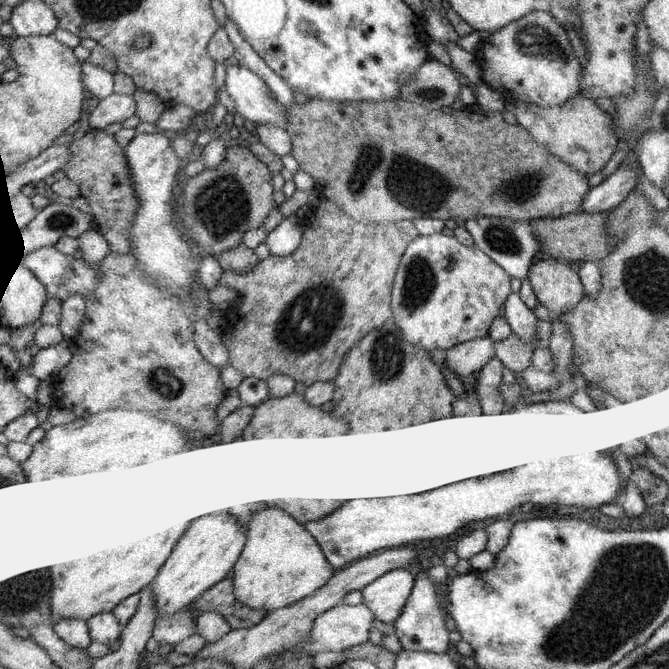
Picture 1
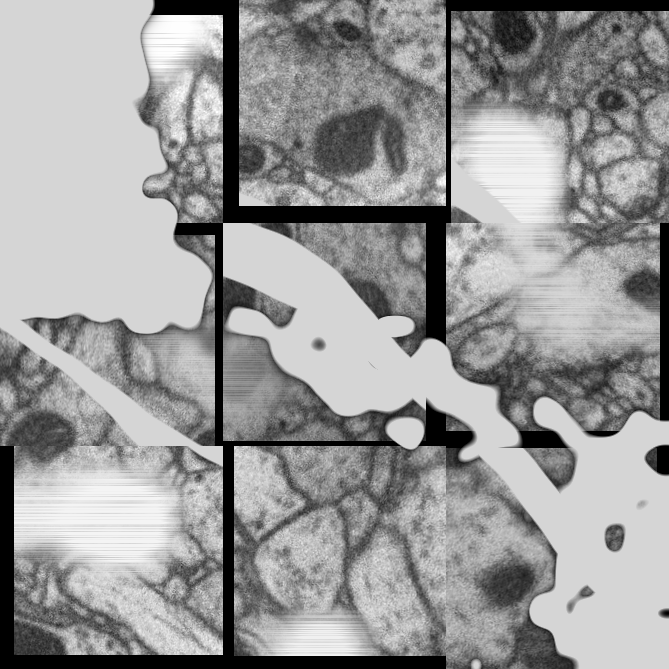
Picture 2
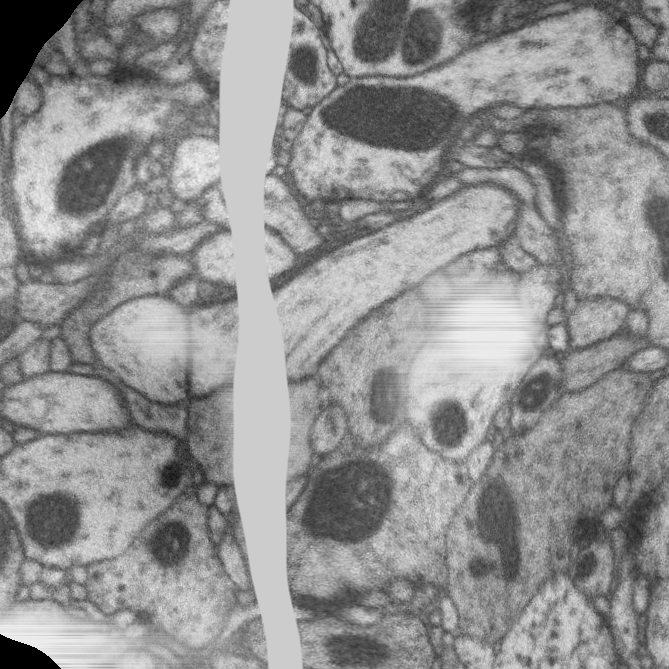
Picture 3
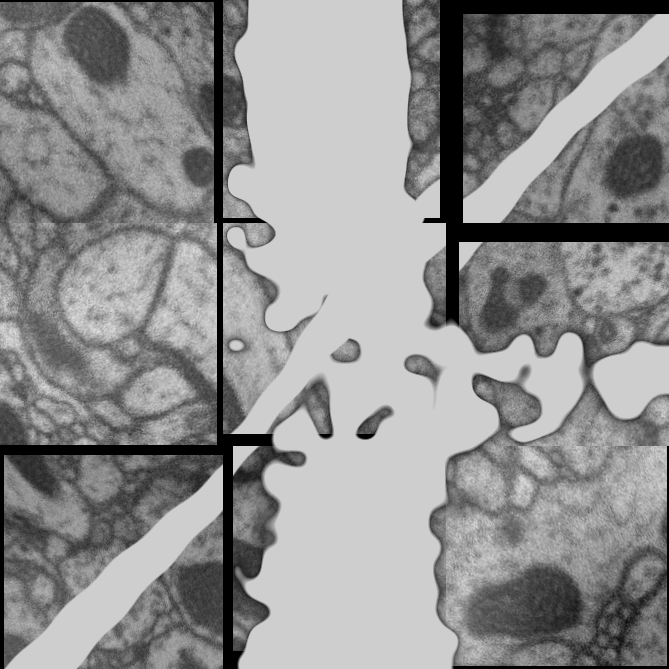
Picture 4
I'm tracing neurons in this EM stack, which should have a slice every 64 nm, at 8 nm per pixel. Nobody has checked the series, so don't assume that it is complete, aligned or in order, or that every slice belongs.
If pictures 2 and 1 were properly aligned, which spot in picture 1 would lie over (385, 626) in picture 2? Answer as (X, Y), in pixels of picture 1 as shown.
(184, 595)

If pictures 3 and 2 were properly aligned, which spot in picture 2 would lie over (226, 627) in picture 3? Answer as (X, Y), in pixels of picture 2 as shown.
(535, 100)

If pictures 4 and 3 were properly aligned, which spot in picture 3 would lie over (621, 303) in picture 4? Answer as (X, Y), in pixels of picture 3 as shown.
(582, 597)

